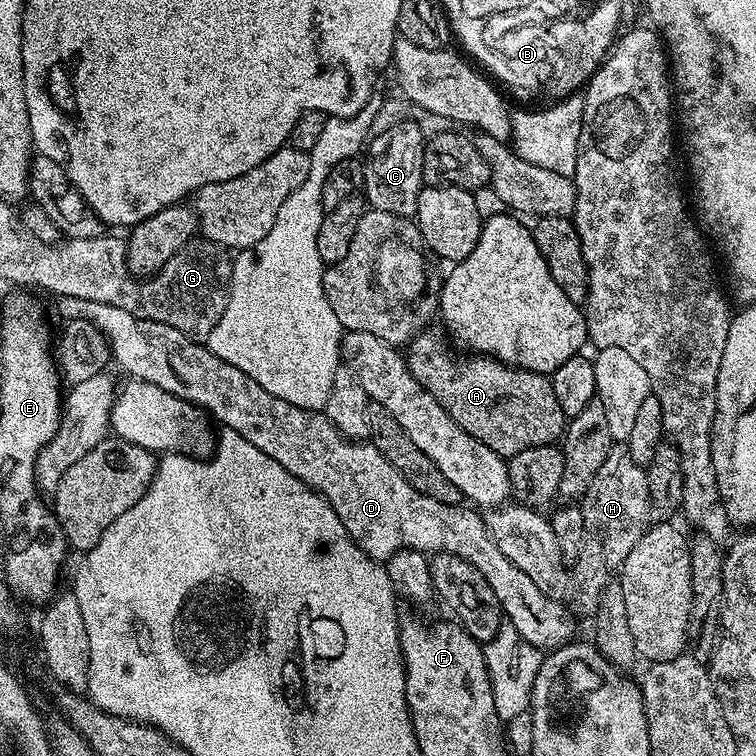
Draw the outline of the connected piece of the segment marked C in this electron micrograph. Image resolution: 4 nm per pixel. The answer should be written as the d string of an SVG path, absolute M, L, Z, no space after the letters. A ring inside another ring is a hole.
M416 122L396 124L390 130L371 137L372 157L364 160L362 189L369 209L395 216L415 217L418 194L420 189L425 187L422 170L425 143L425 129Z

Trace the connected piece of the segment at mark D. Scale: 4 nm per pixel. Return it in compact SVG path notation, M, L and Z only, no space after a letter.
M62 296L59 297L58 304L60 304L61 314L64 315L66 319L85 320L86 323L92 324L88 326L91 326L95 331L103 334L105 340L108 341L108 351L114 364L117 364L122 371L129 372L127 374L129 377L150 382L154 386L158 386L162 390L166 390L170 394L182 398L186 402L195 404L197 408L207 413L213 421L221 420L221 425L223 425L224 428L229 428L238 434L242 434L242 438L246 438L246 442L250 442L252 448L262 450L262 454L270 454L270 458L274 458L274 462L278 462L278 466L290 470L290 474L294 474L294 478L298 478L305 486L315 490L317 494L319 494L319 496L321 496L321 498L323 498L324 501L334 510L334 514L338 514L342 526L346 526L346 530L350 534L352 541L354 541L355 544L371 558L371 560L387 562L395 552L402 550L403 548L413 548L414 550L418 550L425 554L435 554L437 552L454 554L458 558L470 562L474 566L474 570L478 570L482 574L482 578L486 578L486 582L490 582L490 586L494 590L494 598L498 598L501 613L506 617L507 623L512 624L514 630L518 630L518 634L522 634L522 638L526 638L526 642L530 642L530 646L534 646L541 650L551 650L554 648L561 648L564 644L569 643L569 641L573 639L573 617L566 611L565 605L555 600L551 600L546 594L542 594L542 590L538 590L538 586L534 586L534 581L532 581L525 572L518 570L518 566L514 566L514 562L510 562L510 558L506 558L506 554L502 554L502 550L498 550L494 538L490 538L488 527L484 525L484 516L481 515L475 507L461 506L460 504L443 504L434 498L426 498L426 494L418 494L418 490L414 490L410 486L410 482L406 482L406 478L402 478L402 474L398 474L398 470L394 470L394 466L390 466L390 462L386 462L384 455L382 455L381 452L372 445L372 443L346 439L346 437L332 425L330 418L325 416L323 411L315 412L309 408L294 406L282 398L274 398L266 390L262 390L262 386L258 386L258 382L254 382L254 378L250 378L250 374L242 374L242 370L238 370L238 366L230 366L230 362L218 358L218 354L214 354L208 349L207 343L201 342L199 339L187 336L186 334L182 334L182 330L174 330L174 326L166 326L162 322L154 322L153 320L143 320L134 314L130 314L130 310L122 310L114 302L103 304L102 301L96 299L100 298L74 298L73 296Z

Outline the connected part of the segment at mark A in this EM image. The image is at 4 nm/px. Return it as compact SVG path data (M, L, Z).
M443 327L424 328L406 345L408 369L470 438L478 438L490 450L509 458L531 447L555 445L563 437L566 418L562 406L558 406L551 379L545 373L503 364L483 354L469 355L467 360L459 356L464 355L459 351L452 352L451 347Z

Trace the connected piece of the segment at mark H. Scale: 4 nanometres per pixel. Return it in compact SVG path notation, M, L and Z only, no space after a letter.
M613 446L610 454L606 454L606 462L598 466L598 474L594 474L579 505L584 533L582 550L574 562L574 588L577 592L571 608L577 617L595 617L602 590L619 573L626 554L634 550L634 542L648 531L648 511L651 513L653 508L645 465L634 462L627 447Z

